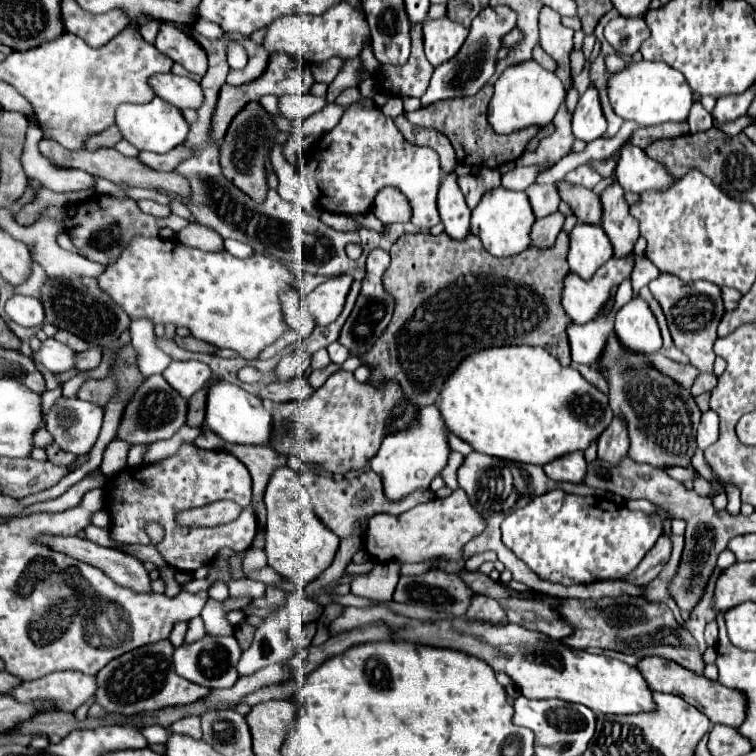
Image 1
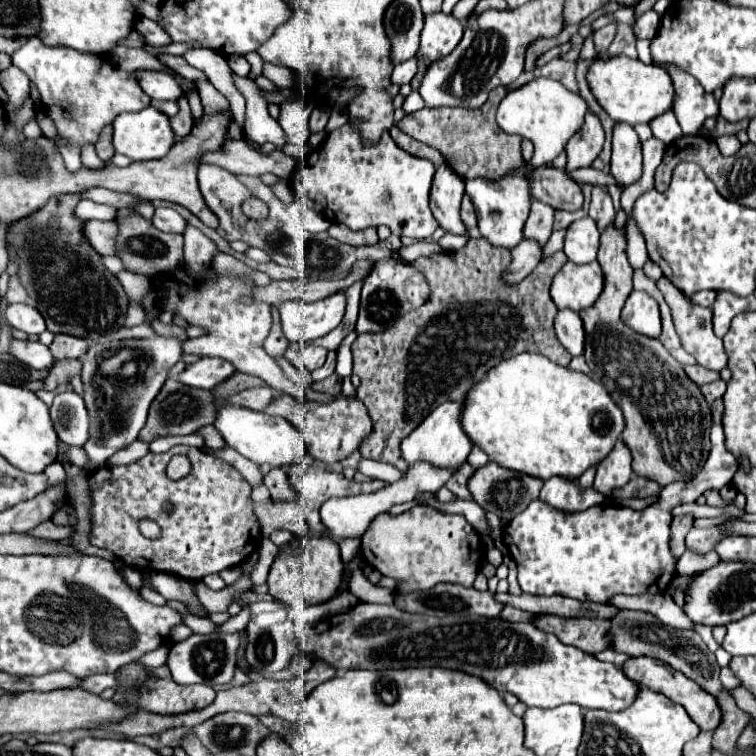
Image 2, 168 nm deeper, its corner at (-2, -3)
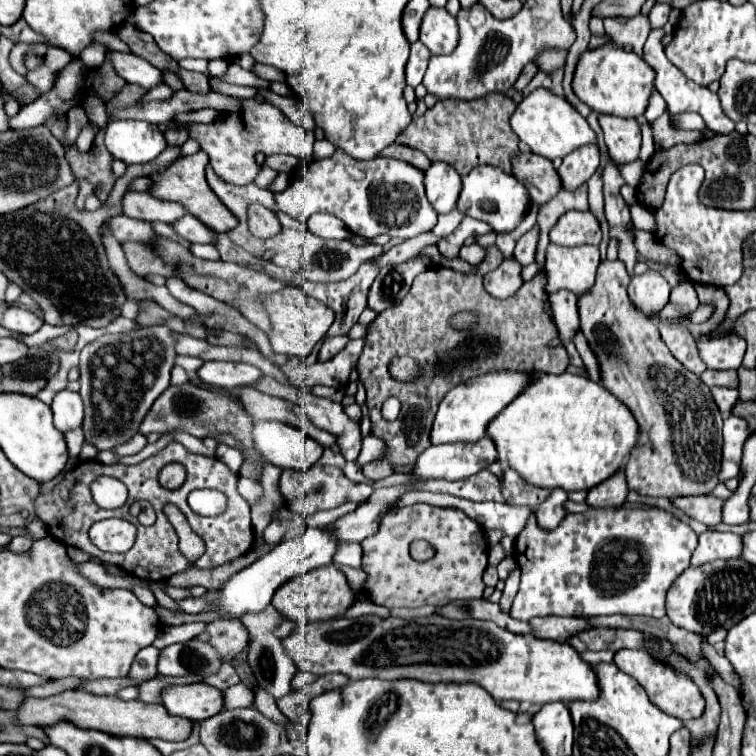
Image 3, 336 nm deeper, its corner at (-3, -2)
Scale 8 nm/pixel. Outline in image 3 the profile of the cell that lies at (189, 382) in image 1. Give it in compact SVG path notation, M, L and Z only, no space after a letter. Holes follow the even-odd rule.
M204 362L196 374L200 382L226 390L250 386L262 376L260 370L242 362Z

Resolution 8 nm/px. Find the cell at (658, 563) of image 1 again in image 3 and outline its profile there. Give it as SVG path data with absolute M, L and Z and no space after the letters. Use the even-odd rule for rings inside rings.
M678 496L670 500L674 508L682 510L688 518L700 520L708 526L716 526L720 522L720 508L724 500L712 496Z

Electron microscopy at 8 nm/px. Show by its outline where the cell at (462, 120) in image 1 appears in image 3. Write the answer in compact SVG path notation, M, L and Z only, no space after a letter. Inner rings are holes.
M500 92L488 94L480 100L440 100L434 108L426 110L424 116L410 122L396 142L422 150L432 162L442 160L452 164L460 176L466 176L472 168L482 164L498 166L506 174L512 174L512 158L520 152L520 140L510 132L508 124L512 108L516 108L514 100Z

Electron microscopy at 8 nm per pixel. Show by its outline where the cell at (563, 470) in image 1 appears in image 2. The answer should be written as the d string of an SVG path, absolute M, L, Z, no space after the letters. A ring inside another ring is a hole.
M561 477L547 479L539 499L553 509L559 509L561 513L579 513L583 509L589 509L591 505L599 505L605 501L605 497L599 495L593 487L581 491L577 481L567 481Z

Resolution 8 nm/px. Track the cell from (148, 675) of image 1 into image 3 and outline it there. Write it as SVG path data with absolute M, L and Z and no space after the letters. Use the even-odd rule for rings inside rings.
M206 682L192 684L172 684L162 690L162 704L172 716L182 716L188 720L206 720L222 710L224 696L220 690L208 686Z

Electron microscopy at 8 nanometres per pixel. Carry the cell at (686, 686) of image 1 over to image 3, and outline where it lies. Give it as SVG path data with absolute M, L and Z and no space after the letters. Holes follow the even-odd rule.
M620 650L614 656L614 664L630 674L634 680L638 680L638 684L648 692L650 700L664 712L680 718L680 720L690 720L690 718L700 718L704 714L704 706L706 700L700 694L700 688L696 684L692 684L692 680L688 680L688 676L682 676L680 672L676 672L672 666L652 658L650 654L644 654L642 650Z

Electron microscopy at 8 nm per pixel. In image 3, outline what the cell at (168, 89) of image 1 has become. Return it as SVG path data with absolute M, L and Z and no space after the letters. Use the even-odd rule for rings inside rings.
M114 52L112 54L112 64L114 64L116 72L130 84L138 84L146 90L152 90L158 84L162 84L162 72L156 66L152 66L150 62L146 62L144 58L136 56L136 54Z

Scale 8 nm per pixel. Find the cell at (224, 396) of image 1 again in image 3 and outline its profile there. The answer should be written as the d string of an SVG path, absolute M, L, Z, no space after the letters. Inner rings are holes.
M262 420L252 426L252 442L254 450L262 460L292 470L308 470L322 454L322 446L316 440L308 438L296 426L278 422L278 420Z

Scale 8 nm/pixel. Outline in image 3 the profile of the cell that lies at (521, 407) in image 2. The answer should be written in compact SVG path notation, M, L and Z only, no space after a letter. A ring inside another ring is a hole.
M542 372L534 376L524 392L520 392L494 420L490 420L486 434L496 444L498 460L516 470L528 484L574 492L584 488L590 490L628 462L630 450L638 438L638 424L632 412L602 384L570 372Z

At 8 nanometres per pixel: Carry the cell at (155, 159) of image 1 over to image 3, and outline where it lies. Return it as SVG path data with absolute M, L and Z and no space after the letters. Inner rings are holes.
M274 154L274 156L266 156L264 166L276 170L276 172L290 172L294 166L298 164L296 156L286 156L286 154Z

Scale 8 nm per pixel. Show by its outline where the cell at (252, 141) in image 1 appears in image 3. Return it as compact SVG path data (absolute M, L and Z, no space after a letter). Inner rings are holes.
M250 204L248 206L248 228L254 236L266 240L272 238L274 234L278 234L282 230L276 214L268 208L264 208L262 204Z

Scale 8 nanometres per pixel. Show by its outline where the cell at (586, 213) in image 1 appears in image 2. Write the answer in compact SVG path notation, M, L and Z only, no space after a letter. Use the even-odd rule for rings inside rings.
M551 165L529 167L527 181L531 185L531 197L551 205L553 209L577 211L583 205L581 187L563 171Z

